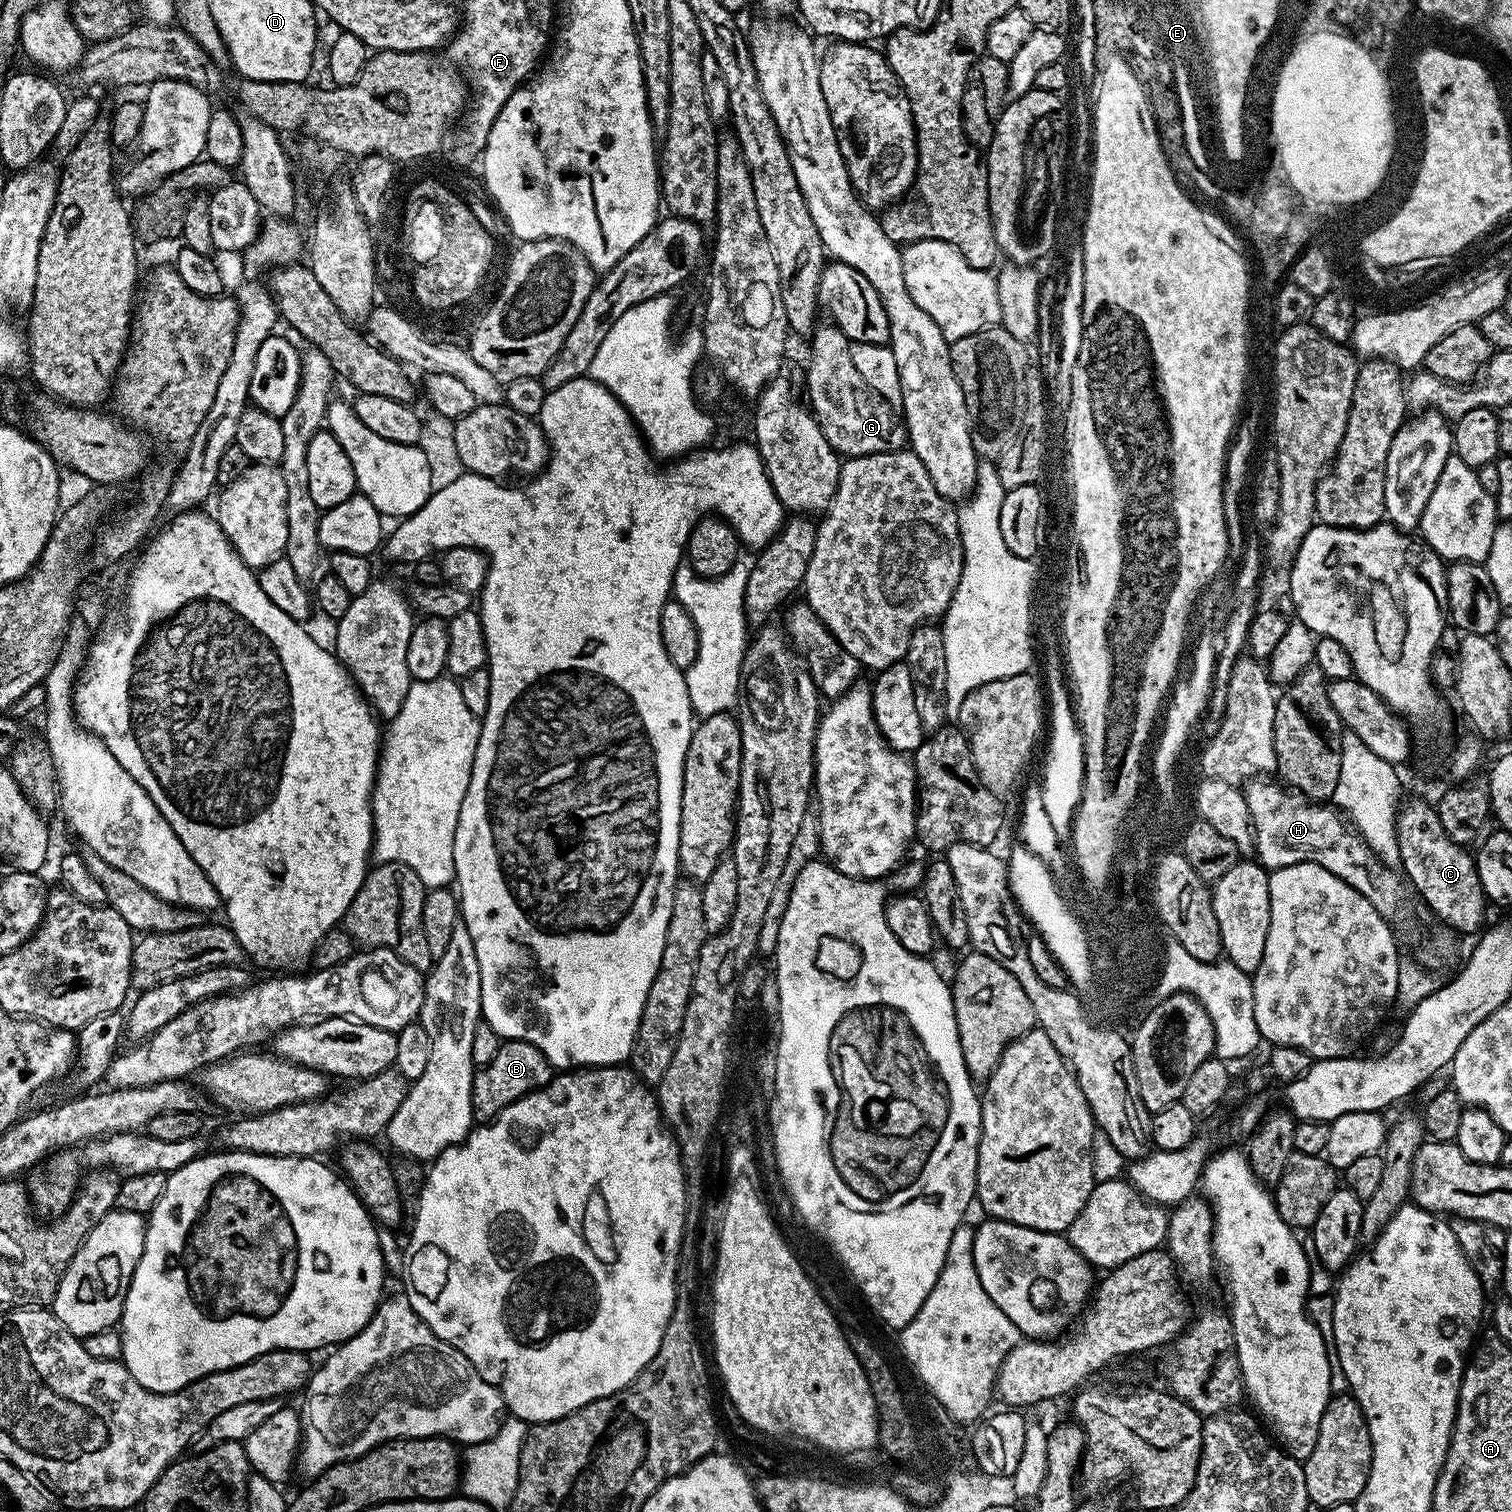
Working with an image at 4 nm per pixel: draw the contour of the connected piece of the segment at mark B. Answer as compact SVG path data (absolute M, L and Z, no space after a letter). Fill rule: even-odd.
M504 1040L498 1050L498 1055L493 1061L488 1063L484 1068L476 1068L472 1077L472 1119L476 1122L487 1122L495 1120L496 1115L506 1106L510 1106L514 1102L518 1102L518 1098L522 1098L526 1094L538 1091L544 1088L554 1075L552 1063L546 1058L546 1054L542 1054L542 1050L538 1050L538 1046L534 1046L530 1042L522 1042L521 1040Z

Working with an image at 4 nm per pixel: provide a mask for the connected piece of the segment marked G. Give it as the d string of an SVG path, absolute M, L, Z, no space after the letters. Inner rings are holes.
M831 322L821 323L810 337L812 353L808 356L808 398L810 411L825 435L826 442L843 457L862 457L866 454L901 451L908 444L908 434L903 423L898 422L898 412L887 400L883 400L858 374L852 357L852 341Z

